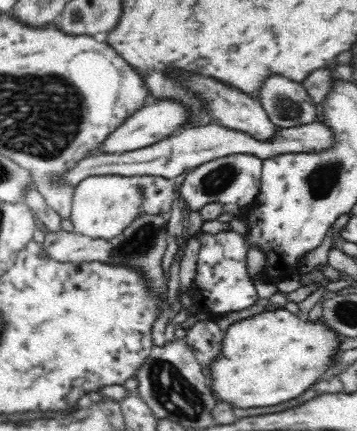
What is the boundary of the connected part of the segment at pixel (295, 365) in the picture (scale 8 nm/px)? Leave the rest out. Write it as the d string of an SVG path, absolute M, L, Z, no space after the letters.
M272 309L248 316L224 330L216 358L208 362L208 384L214 396L236 406L256 408L274 406L300 396L320 380L338 352L338 334L319 323L302 321L286 309Z

